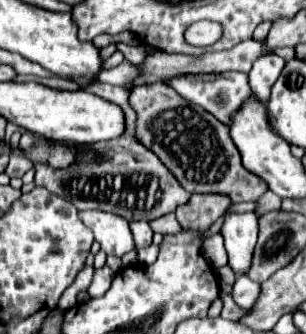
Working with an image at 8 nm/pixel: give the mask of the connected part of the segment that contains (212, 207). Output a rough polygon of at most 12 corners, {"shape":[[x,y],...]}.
{"shape":[[192,194],[176,208],[182,228],[208,230],[230,208],[222,194]]}

